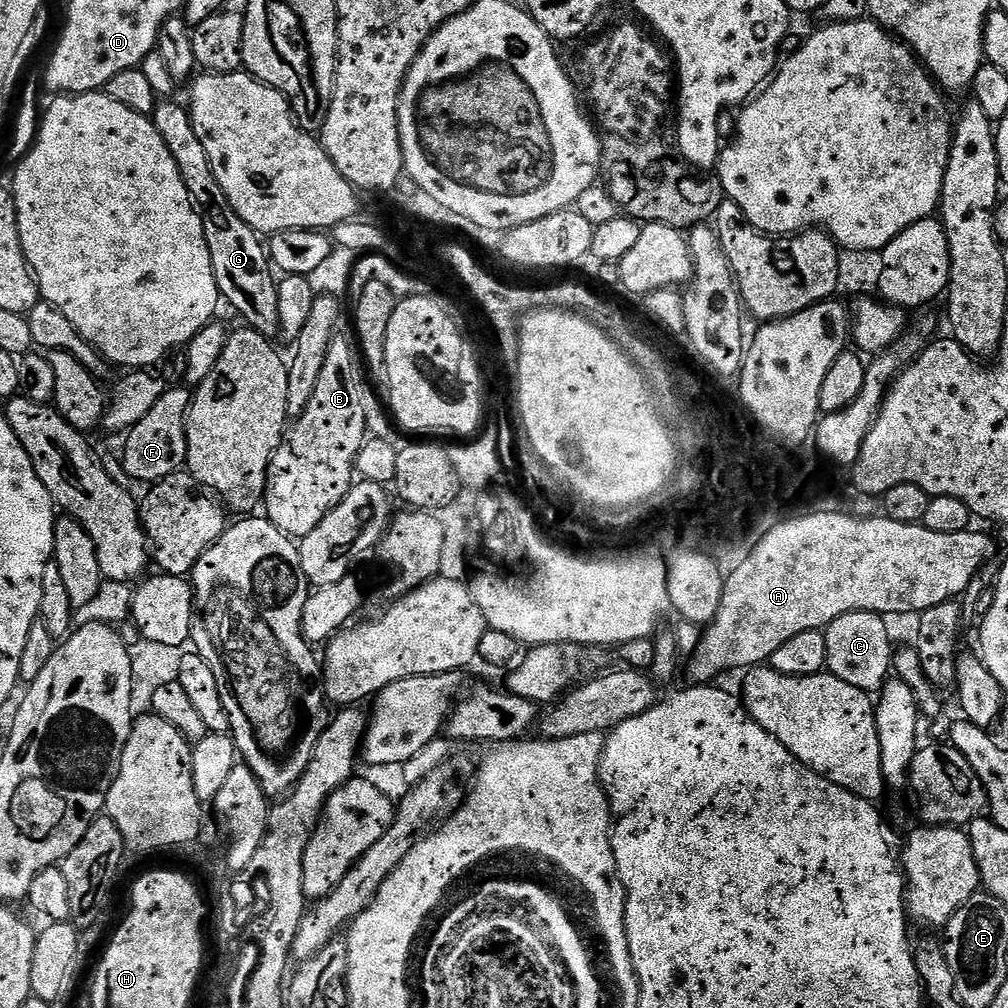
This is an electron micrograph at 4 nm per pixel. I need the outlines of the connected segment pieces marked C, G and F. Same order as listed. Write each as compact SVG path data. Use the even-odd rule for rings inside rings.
M847 612L823 629L823 634L826 638L827 671L831 675L869 694L879 693L888 683L894 668L894 645L886 634L881 613Z
M172 98L161 99L150 119L158 134L162 134L166 150L174 154L174 162L178 162L178 170L182 174L182 182L186 182L192 205L202 218L202 230L206 234L206 246L210 250L210 262L214 266L214 278L223 303L229 304L244 319L241 321L247 327L269 338L279 337L278 280L272 277L273 269L270 267L265 241L259 232L234 212L214 176L206 149L195 134L189 113L183 107L180 109L174 101Z
M187 387L170 389L154 405L154 410L142 418L127 433L124 444L124 472L132 480L155 482L181 471L188 458L188 408L192 405L193 393Z

